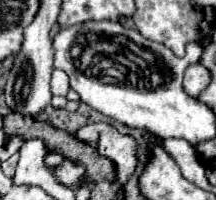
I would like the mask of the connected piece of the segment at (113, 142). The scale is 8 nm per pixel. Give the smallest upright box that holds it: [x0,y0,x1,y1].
[75,122,137,184]

